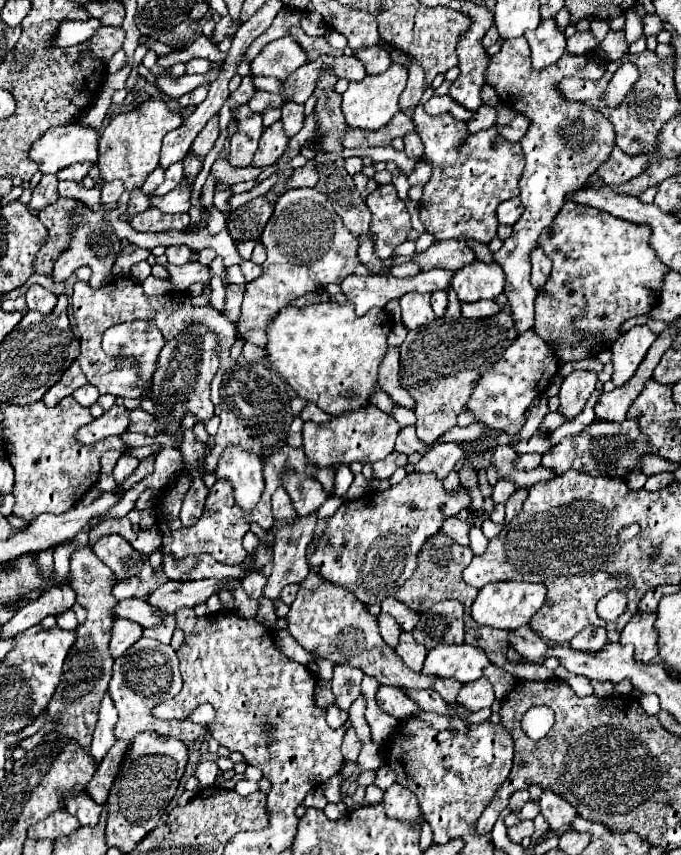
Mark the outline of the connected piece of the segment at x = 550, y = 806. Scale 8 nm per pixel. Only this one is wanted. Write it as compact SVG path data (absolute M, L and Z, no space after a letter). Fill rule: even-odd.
M545 790L541 796L541 814L549 824L549 830L553 832L565 832L573 824L577 812L573 806L569 806L567 800L559 798L557 794Z

